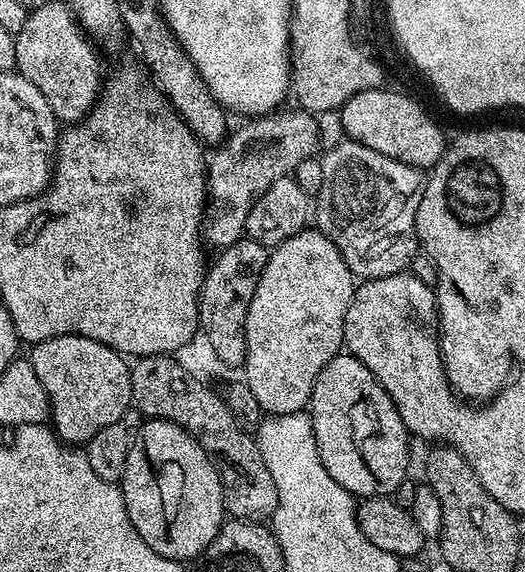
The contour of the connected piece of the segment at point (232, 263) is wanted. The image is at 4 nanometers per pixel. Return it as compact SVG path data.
M245 236L225 247L214 263L209 263L202 280L202 292L198 295L198 321L201 333L208 336L212 348L216 348L216 356L220 356L223 367L241 367L246 360L246 317L252 304L252 296L256 292L256 284L260 284L260 276L264 272L268 250L262 243Z

